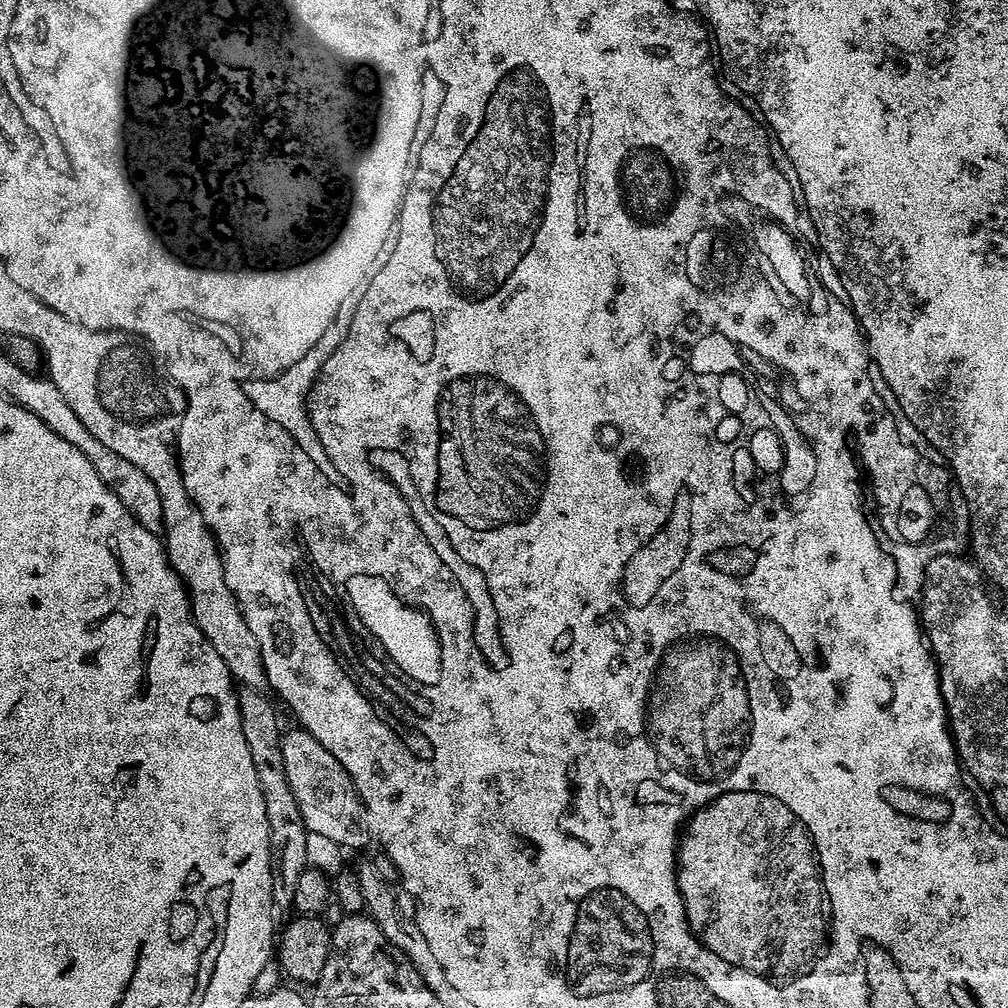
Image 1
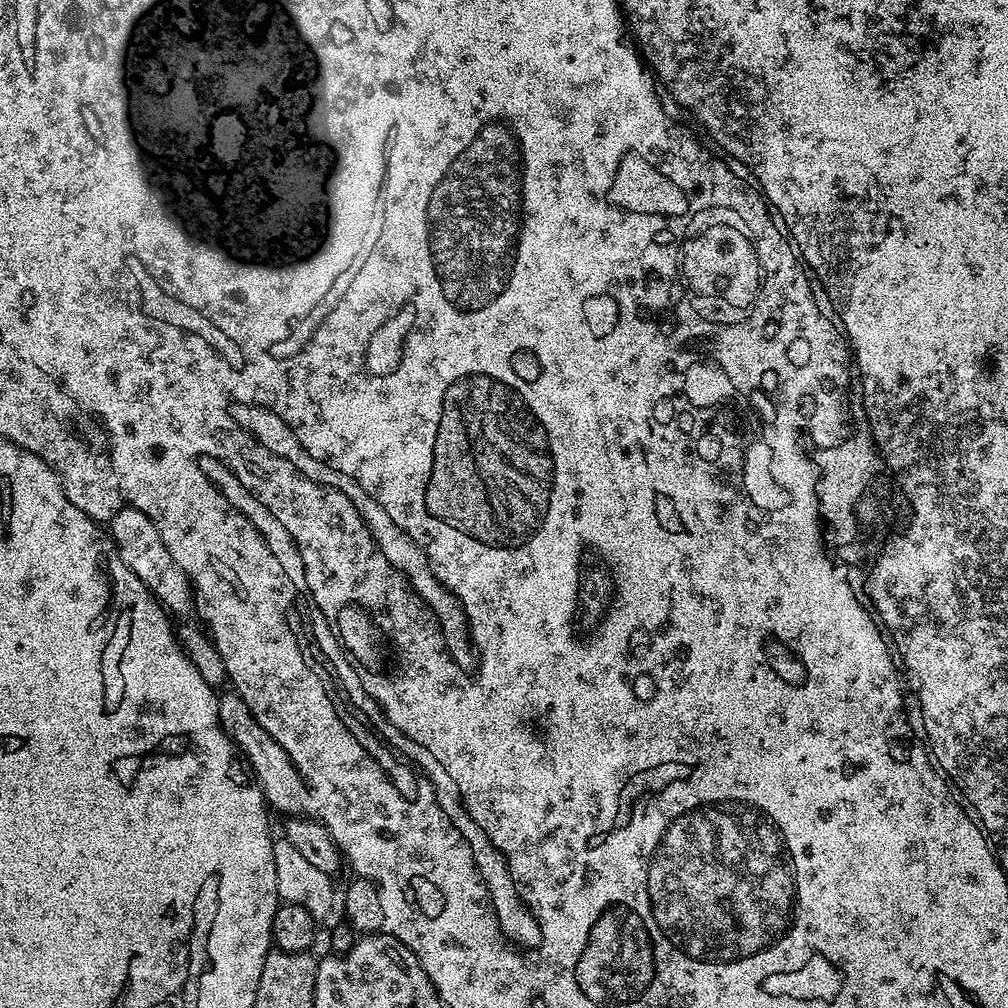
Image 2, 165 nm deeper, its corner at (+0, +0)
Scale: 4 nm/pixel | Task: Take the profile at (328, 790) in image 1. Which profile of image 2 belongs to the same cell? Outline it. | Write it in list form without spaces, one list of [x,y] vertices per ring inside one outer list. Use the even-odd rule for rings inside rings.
[[[235,690],[221,691],[218,699],[220,724],[230,739],[236,743],[244,759],[247,760],[248,767],[252,769],[256,781],[260,783],[260,789],[264,791],[265,801],[275,811],[277,808],[280,812],[286,812],[285,814],[303,813],[303,808],[307,804],[309,807],[310,804],[310,789],[304,779],[300,777],[300,771],[293,766],[286,750],[282,750],[282,746],[278,746],[278,742],[274,742],[274,738],[270,738],[270,734],[254,718],[250,706],[246,706],[246,702]]]

